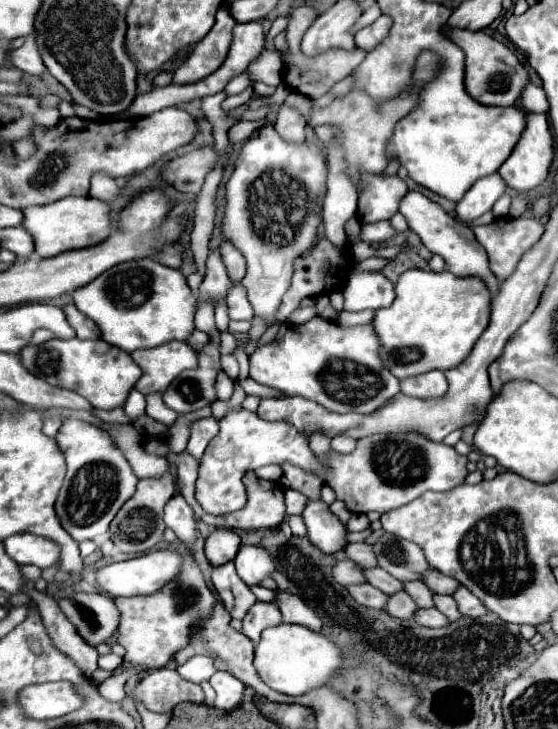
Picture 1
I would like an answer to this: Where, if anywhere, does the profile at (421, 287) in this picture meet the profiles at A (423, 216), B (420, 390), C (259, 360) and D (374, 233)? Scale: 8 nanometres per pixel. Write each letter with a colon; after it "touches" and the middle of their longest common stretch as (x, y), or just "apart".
A: touches (471, 277)
B: touches (422, 373)
C: touches (381, 357)
D: apart

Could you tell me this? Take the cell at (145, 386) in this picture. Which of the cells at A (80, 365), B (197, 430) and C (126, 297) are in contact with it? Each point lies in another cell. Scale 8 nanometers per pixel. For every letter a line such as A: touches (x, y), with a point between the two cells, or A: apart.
A: touches (137, 367)
B: apart
C: touches (158, 345)

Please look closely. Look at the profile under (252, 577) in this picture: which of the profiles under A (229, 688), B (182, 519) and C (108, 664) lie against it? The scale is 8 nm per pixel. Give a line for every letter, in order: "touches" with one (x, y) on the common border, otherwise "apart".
A: apart
B: apart
C: apart

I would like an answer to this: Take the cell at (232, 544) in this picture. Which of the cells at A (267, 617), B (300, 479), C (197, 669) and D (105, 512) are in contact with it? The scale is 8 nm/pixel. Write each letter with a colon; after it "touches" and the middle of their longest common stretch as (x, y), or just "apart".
A: apart
B: apart
C: apart
D: apart

